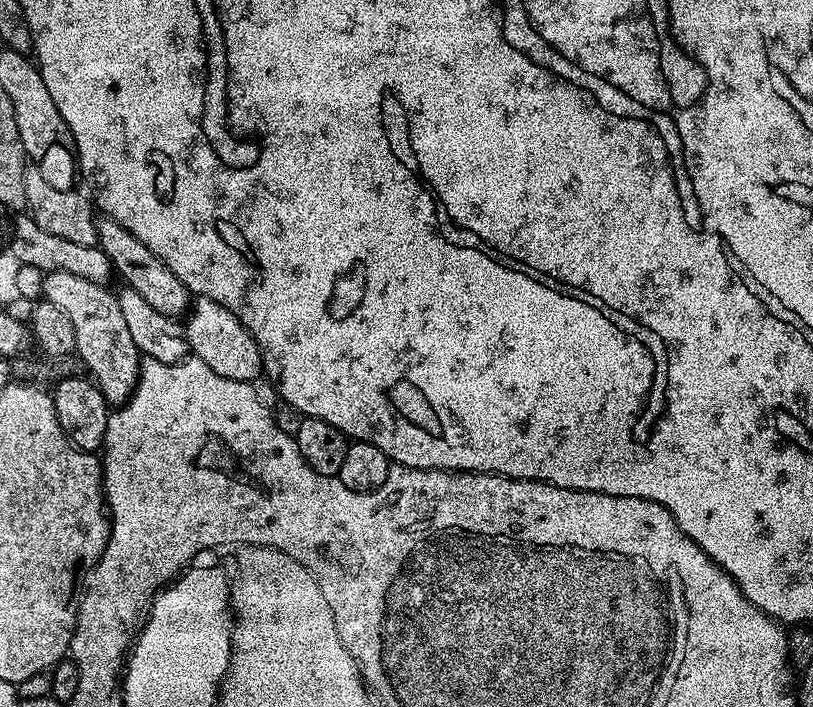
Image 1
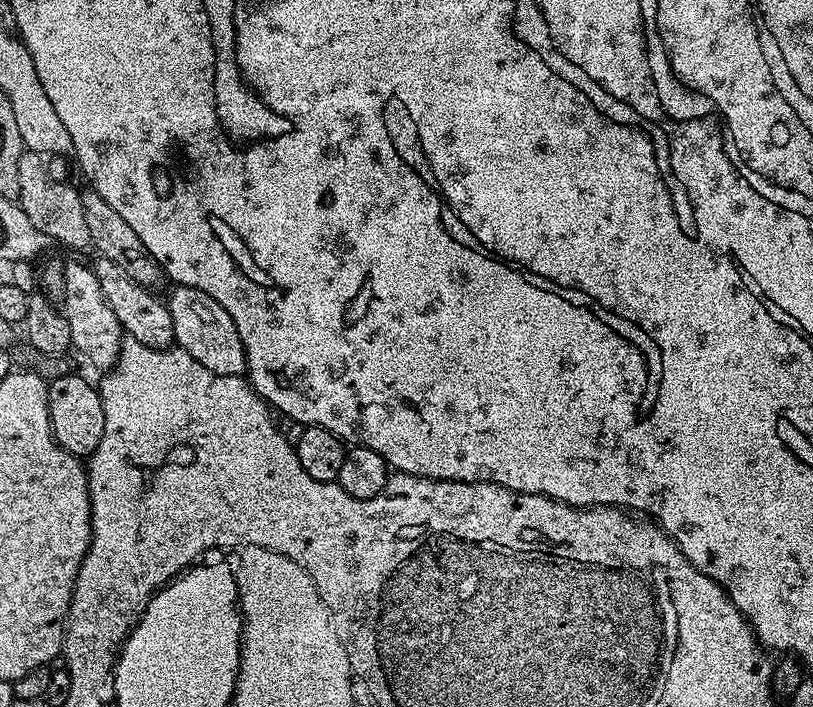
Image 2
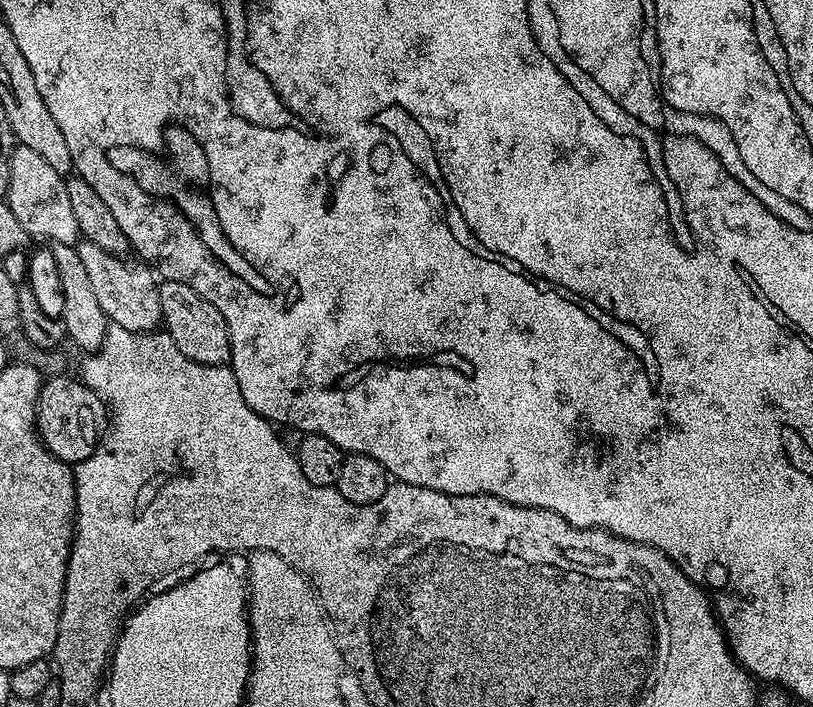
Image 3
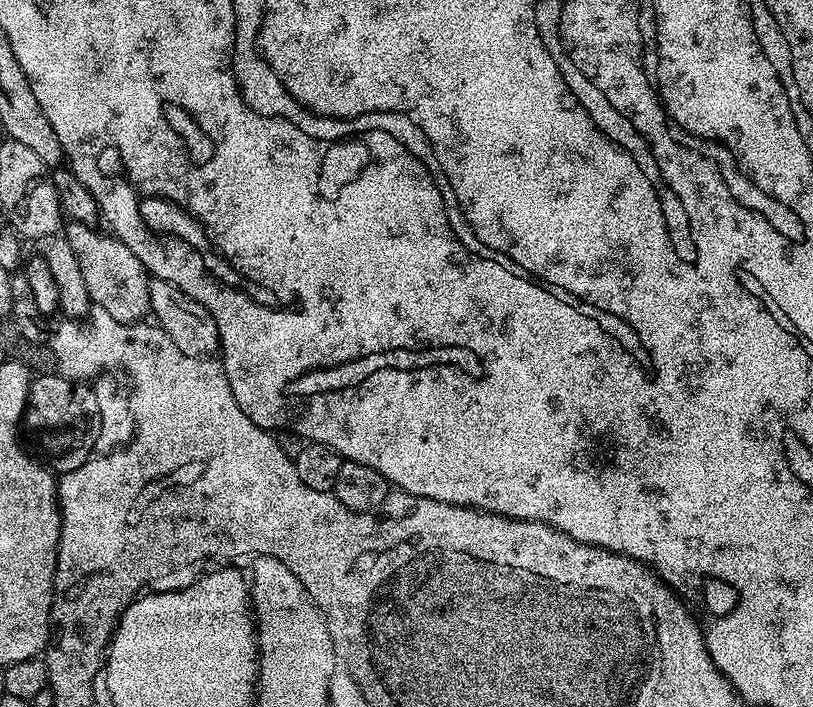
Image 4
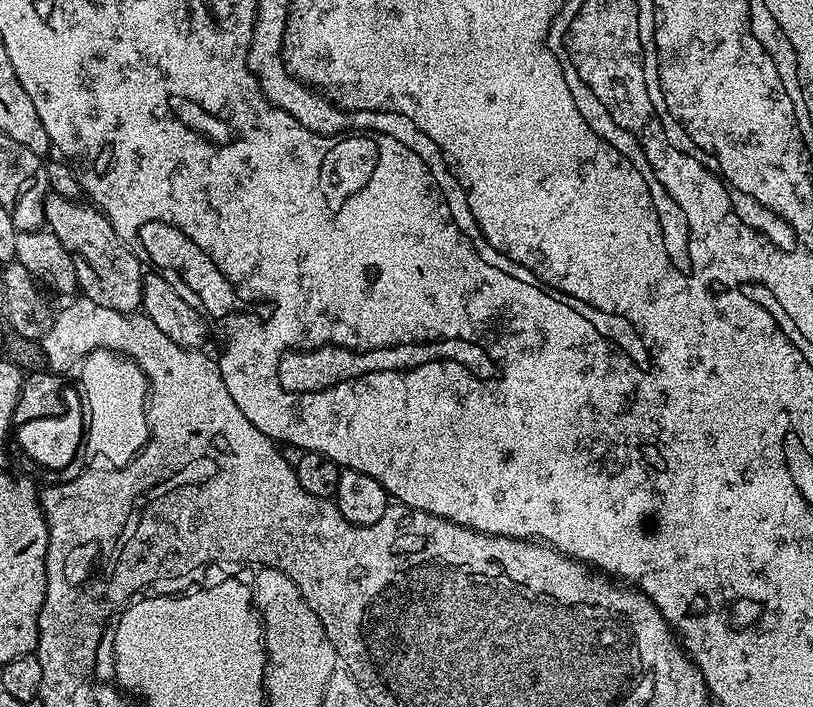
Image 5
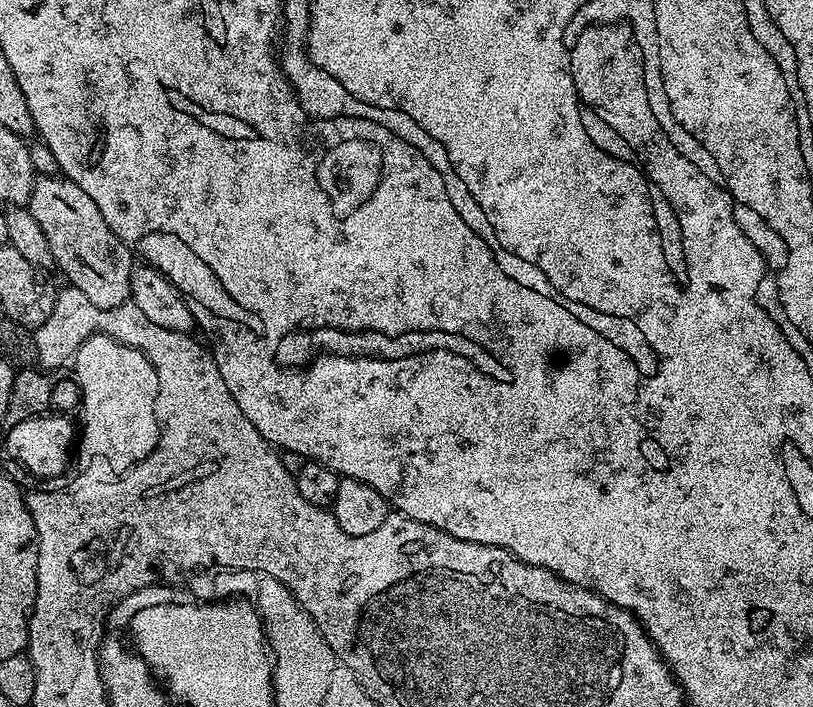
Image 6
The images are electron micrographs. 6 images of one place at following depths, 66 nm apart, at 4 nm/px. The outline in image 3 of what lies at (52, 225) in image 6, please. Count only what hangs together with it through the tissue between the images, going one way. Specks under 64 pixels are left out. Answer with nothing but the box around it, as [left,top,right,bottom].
[75,239,162,332]

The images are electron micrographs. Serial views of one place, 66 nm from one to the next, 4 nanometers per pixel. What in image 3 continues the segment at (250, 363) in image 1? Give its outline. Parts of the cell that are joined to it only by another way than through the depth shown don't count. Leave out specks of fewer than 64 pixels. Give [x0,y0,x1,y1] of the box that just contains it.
[159,280,232,365]

